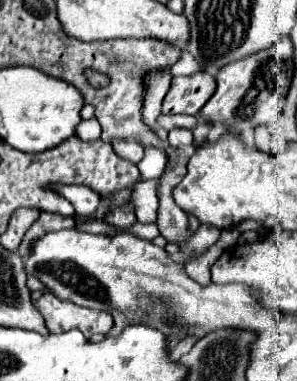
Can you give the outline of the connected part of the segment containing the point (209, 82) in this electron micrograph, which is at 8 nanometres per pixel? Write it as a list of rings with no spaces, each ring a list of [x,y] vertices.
[[[198,71],[188,77],[174,77],[170,91],[162,101],[162,113],[186,113],[196,115],[212,97],[216,81],[210,73]]]

